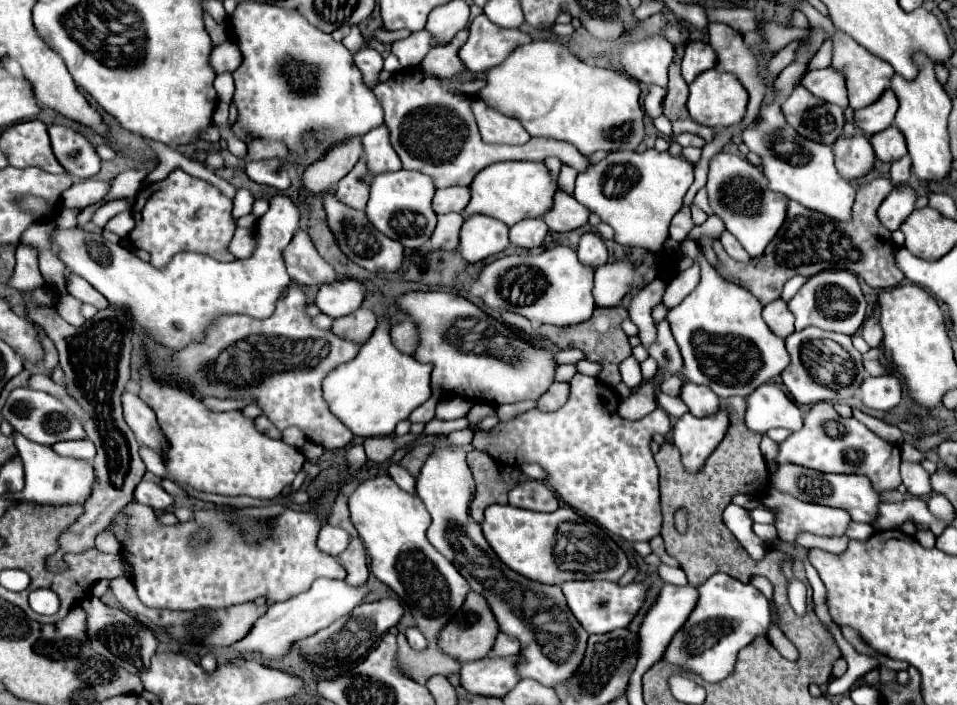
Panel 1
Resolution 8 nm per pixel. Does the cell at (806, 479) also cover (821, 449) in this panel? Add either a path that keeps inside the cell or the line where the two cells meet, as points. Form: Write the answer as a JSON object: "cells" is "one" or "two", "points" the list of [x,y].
{"cells":"two","points":[[771,477],[777,472],[778,466],[787,463],[803,466],[818,472],[863,474],[870,479],[872,486],[883,495]]}

